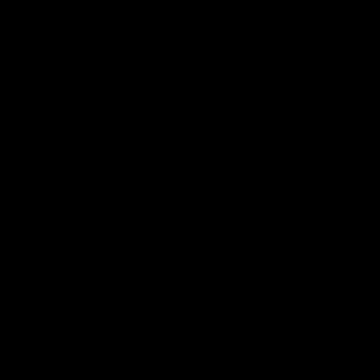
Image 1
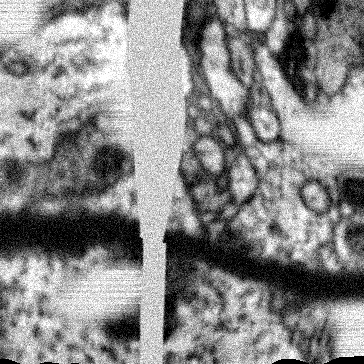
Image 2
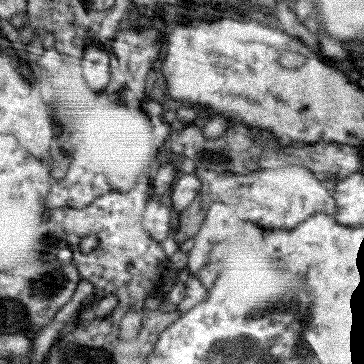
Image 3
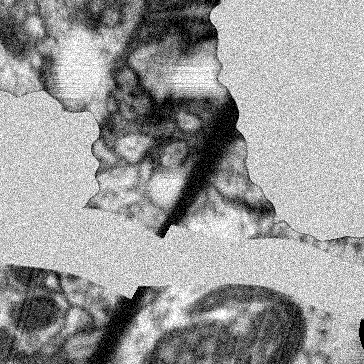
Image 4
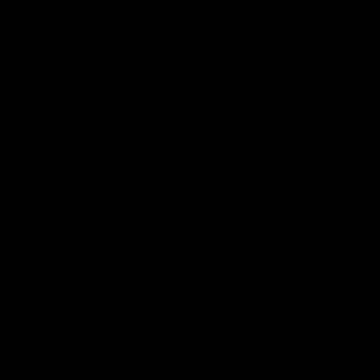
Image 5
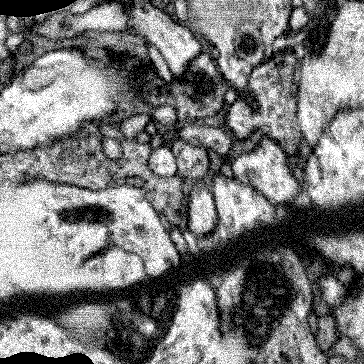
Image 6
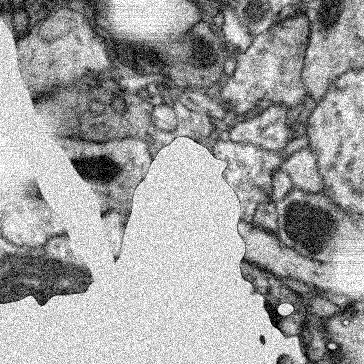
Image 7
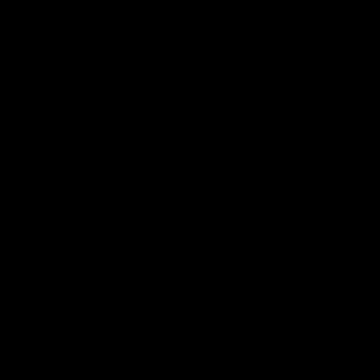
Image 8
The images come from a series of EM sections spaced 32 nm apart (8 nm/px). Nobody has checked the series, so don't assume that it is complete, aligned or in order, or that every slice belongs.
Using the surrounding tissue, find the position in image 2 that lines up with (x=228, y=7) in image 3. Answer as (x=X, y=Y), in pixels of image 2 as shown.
(x=67, y=4)

